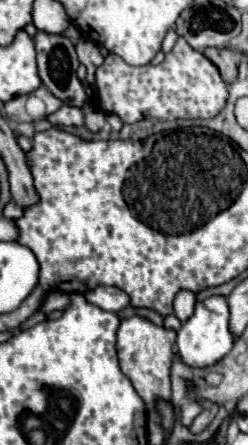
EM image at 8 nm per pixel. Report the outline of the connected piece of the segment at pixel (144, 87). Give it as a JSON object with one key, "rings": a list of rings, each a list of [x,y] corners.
{"rings":[[[178,38],[174,48],[166,54],[164,62],[160,64],[146,64],[146,66],[130,66],[120,56],[108,54],[104,58],[104,64],[96,68],[96,94],[94,94],[94,106],[96,110],[104,114],[116,114],[124,124],[134,124],[142,118],[150,120],[198,120],[198,118],[214,118],[228,100],[228,84],[222,80],[218,68],[198,50],[190,48],[190,44],[184,38]]]}

